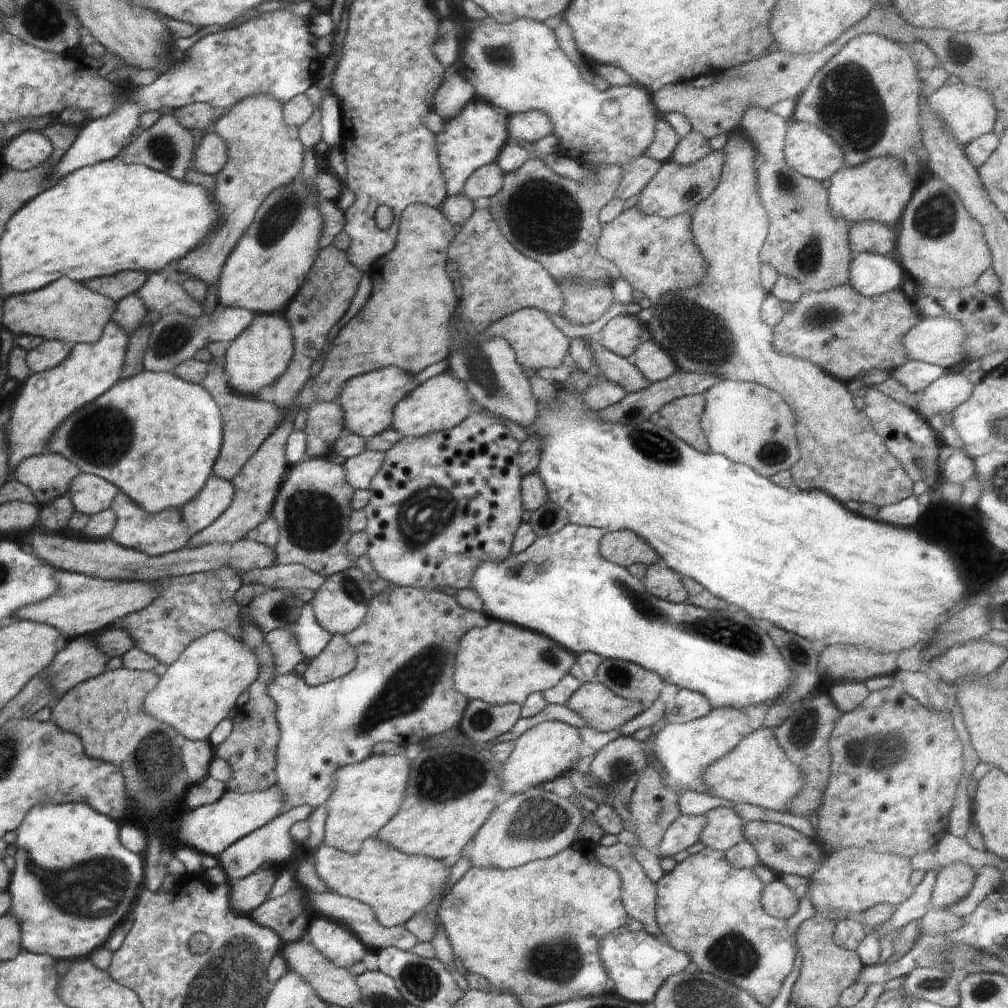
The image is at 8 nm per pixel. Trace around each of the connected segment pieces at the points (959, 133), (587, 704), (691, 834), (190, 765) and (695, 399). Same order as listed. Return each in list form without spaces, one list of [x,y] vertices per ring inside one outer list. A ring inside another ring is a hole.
[[[945,84],[938,90],[932,90],[927,98],[927,105],[932,112],[938,115],[941,122],[949,129],[956,138],[957,143],[964,147],[974,139],[983,134],[989,133],[994,128],[996,118],[995,104],[993,97],[984,89],[958,84]]]
[[[596,680],[581,683],[580,688],[572,694],[564,705],[577,712],[577,715],[585,720],[586,726],[600,732],[623,727],[628,720],[632,720],[645,710],[644,702],[621,697]]]
[[[679,815],[661,838],[658,856],[673,857],[677,852],[692,846],[699,841],[703,826],[706,826],[704,815]]]
[[[186,739],[181,747],[183,770],[189,785],[198,784],[209,776],[209,766],[214,758],[214,748],[209,741]]]
[[[703,394],[688,395],[675,399],[663,406],[659,413],[668,419],[668,429],[686,441],[688,446],[698,452],[710,453],[711,448],[707,436],[701,429],[701,420],[705,411],[705,396]]]

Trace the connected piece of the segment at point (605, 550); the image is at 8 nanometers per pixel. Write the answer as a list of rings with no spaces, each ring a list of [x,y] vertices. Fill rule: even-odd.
[[[605,531],[599,551],[606,560],[627,569],[635,564],[649,567],[661,562],[659,554],[652,546],[632,531]]]

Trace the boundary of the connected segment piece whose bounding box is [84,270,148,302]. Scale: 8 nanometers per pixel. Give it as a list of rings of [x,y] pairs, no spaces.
[[[122,271],[112,276],[98,277],[84,282],[92,291],[111,297],[115,302],[137,293],[148,280],[144,271]]]

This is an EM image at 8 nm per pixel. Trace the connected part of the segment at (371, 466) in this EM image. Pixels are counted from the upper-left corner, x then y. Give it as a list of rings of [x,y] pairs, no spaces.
[[[368,449],[358,456],[350,457],[342,466],[346,469],[349,483],[355,489],[368,489],[384,459],[385,451]]]

